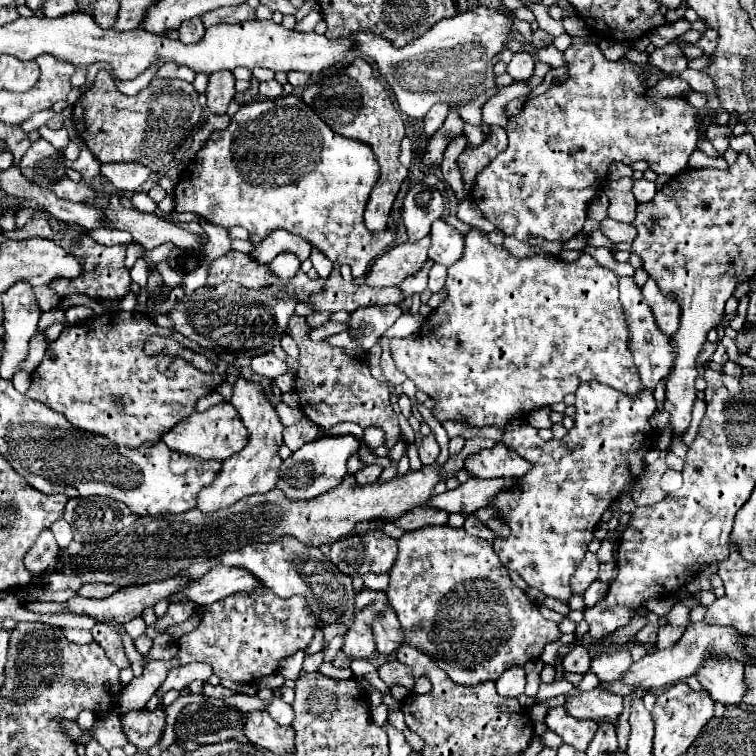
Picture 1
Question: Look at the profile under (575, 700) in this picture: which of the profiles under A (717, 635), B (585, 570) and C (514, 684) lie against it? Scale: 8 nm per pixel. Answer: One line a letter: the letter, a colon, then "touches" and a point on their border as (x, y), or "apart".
A: touches (610, 692)
B: apart
C: apart

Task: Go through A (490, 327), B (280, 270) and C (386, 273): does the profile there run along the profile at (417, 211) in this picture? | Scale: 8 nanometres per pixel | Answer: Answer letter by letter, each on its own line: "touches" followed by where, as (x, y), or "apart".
A: apart
B: apart
C: touches (419, 239)

